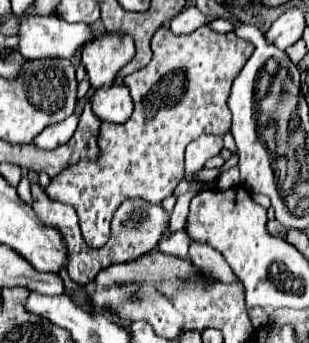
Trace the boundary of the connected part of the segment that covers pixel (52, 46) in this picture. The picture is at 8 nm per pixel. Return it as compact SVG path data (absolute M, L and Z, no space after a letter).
M34 16L20 24L20 52L28 60L68 58L72 60L82 46L94 40L88 24L70 24L58 16Z

